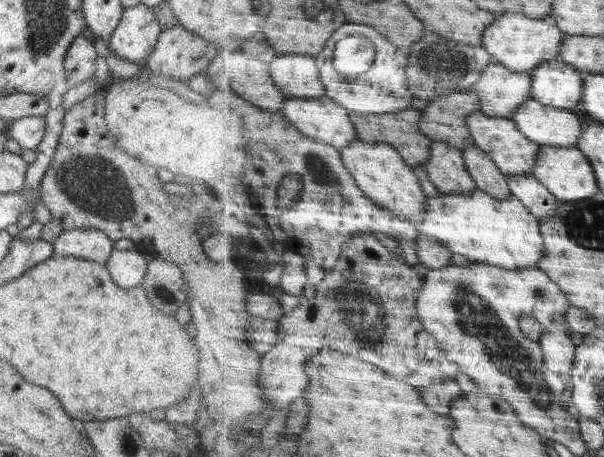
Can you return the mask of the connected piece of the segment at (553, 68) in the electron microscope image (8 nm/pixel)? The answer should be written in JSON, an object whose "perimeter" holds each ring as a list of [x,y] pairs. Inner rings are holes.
{"perimeter":[[[545,61],[531,71],[533,98],[556,108],[581,110],[586,76],[582,70],[563,61]]]}

